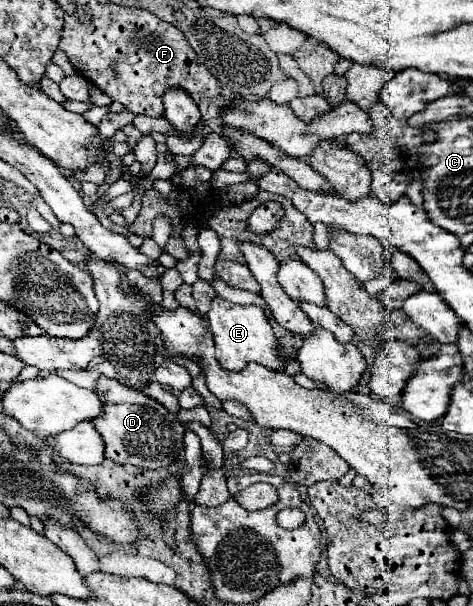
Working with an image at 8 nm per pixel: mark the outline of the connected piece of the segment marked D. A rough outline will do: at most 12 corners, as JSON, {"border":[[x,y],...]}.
{"border":[[100,375],[92,425],[118,465],[158,469],[184,427],[156,399]]}

